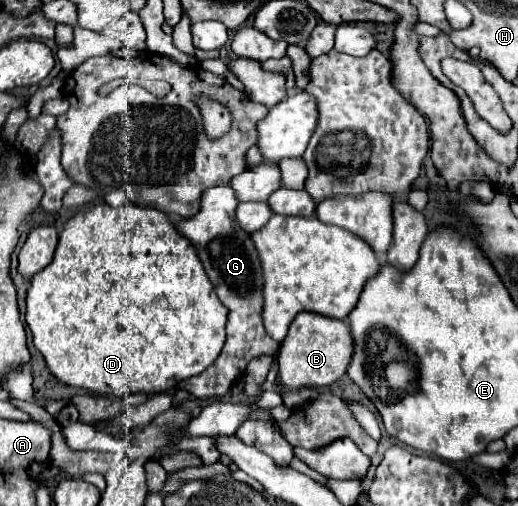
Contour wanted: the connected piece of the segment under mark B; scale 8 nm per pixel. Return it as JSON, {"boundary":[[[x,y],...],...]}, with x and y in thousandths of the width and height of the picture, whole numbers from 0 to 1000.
{"boundary":[[[575,619],[556,650],[552,670],[537,694],[537,745],[541,757],[529,765],[533,777],[548,781],[587,765],[633,765],[653,753],[680,706],[680,662],[668,634],[622,626],[614,619]]]}

